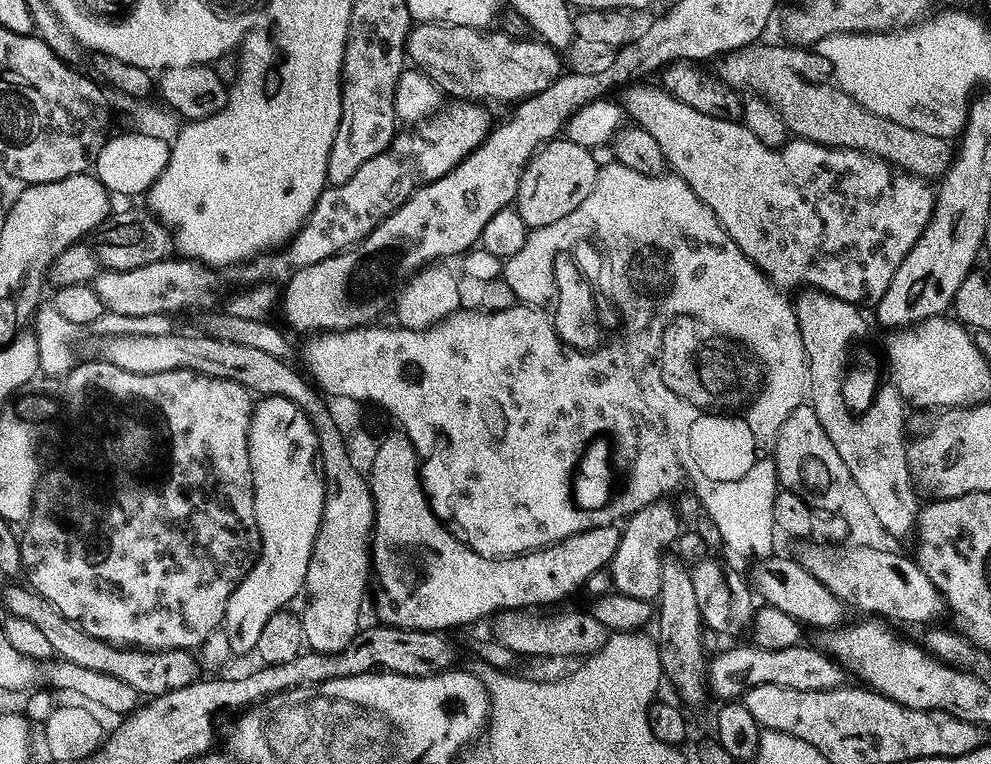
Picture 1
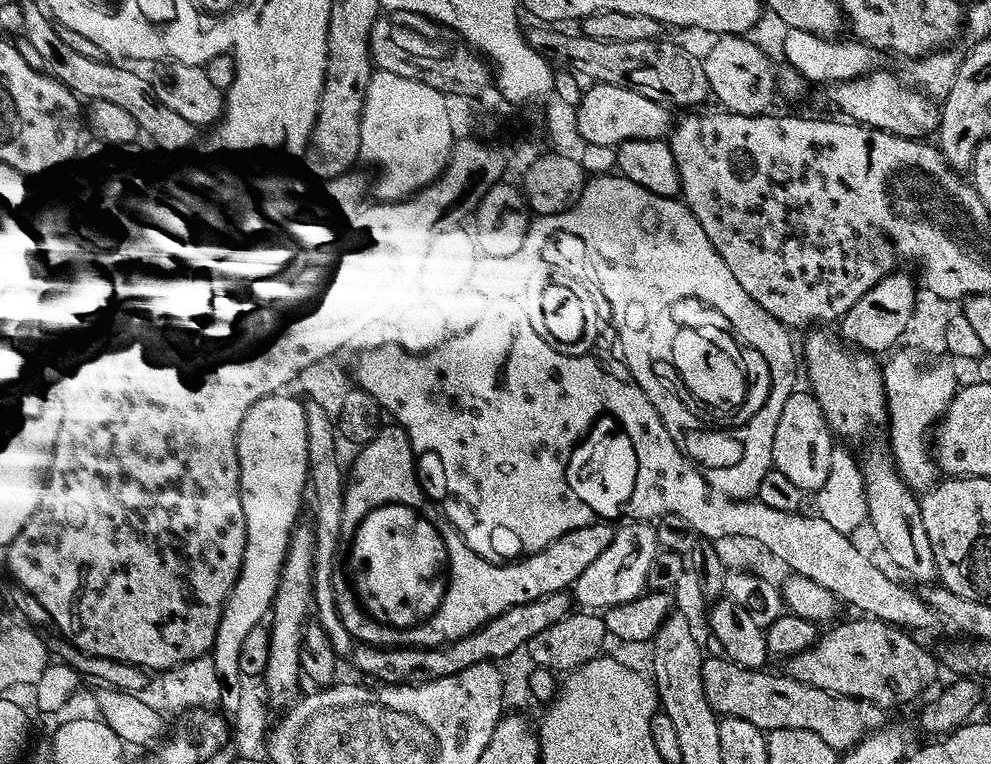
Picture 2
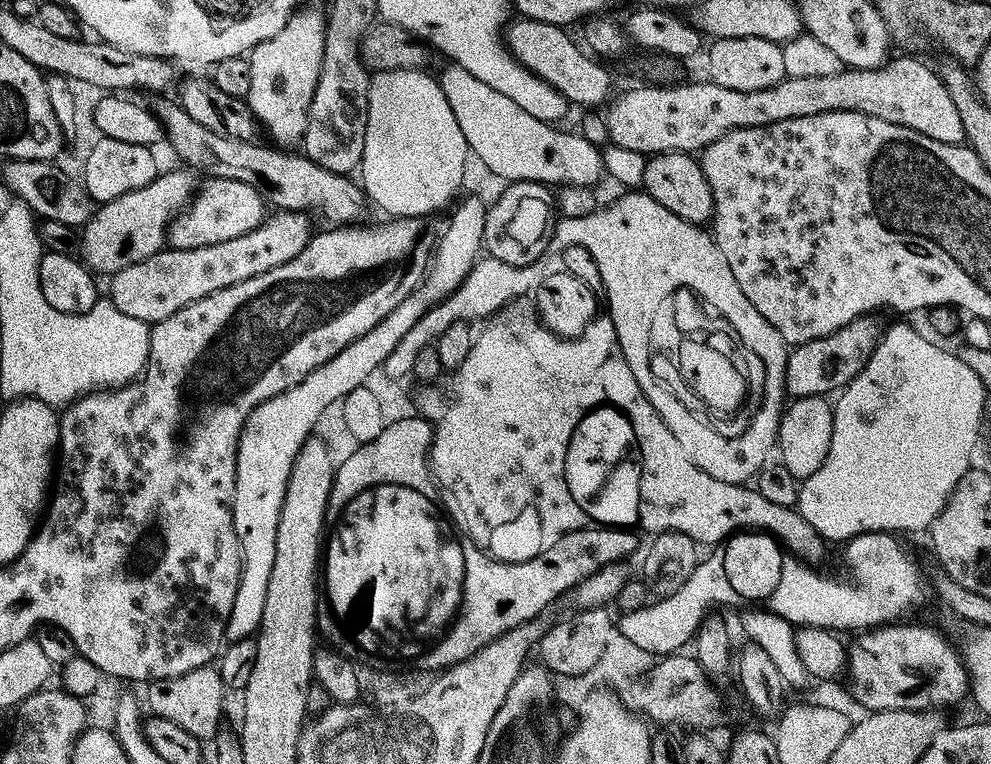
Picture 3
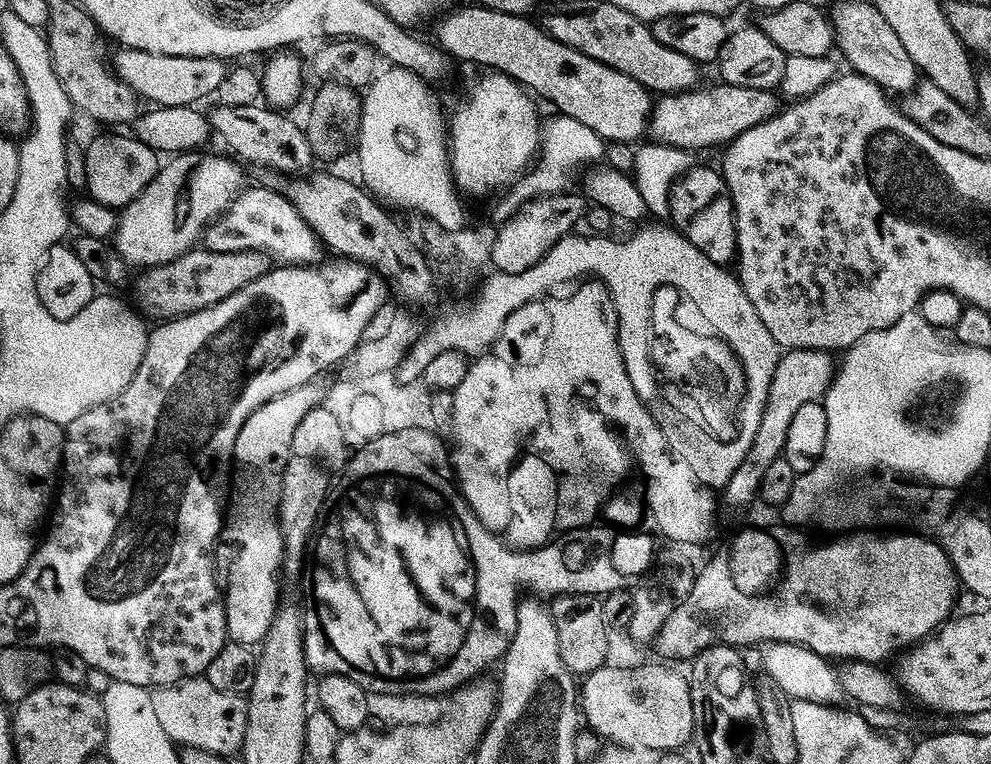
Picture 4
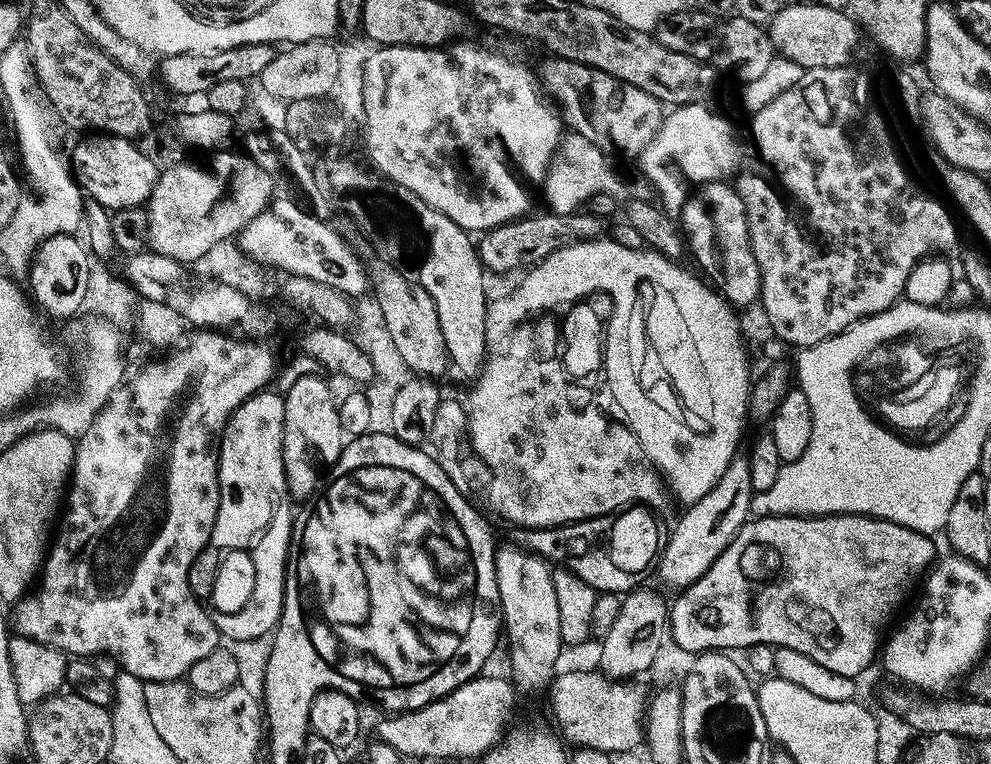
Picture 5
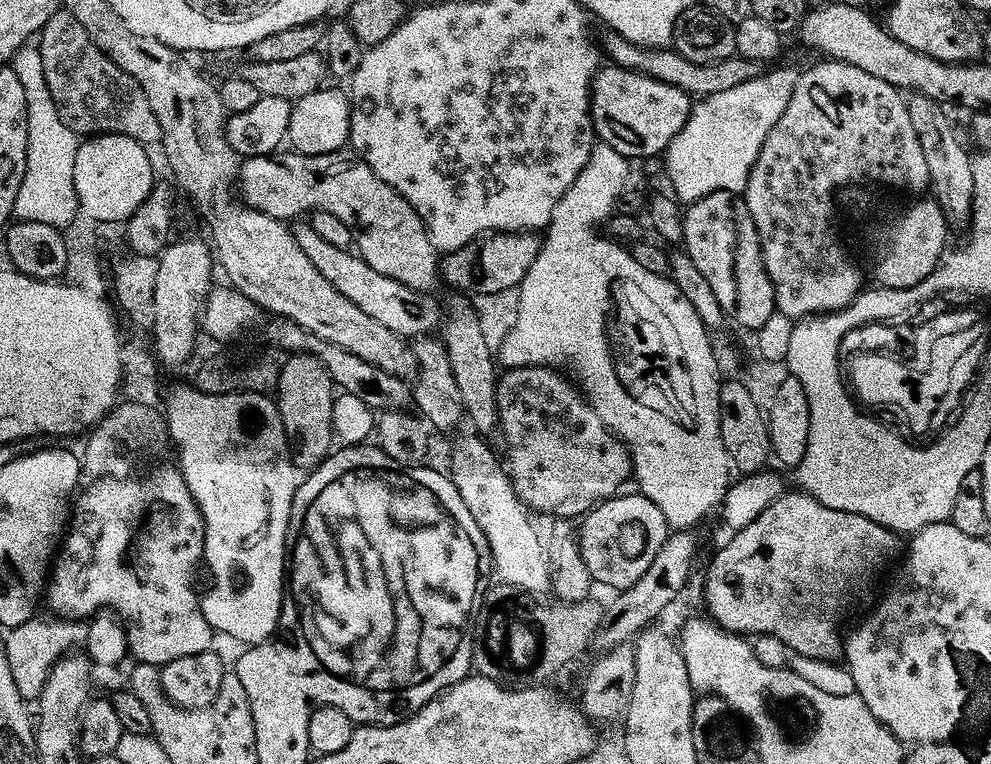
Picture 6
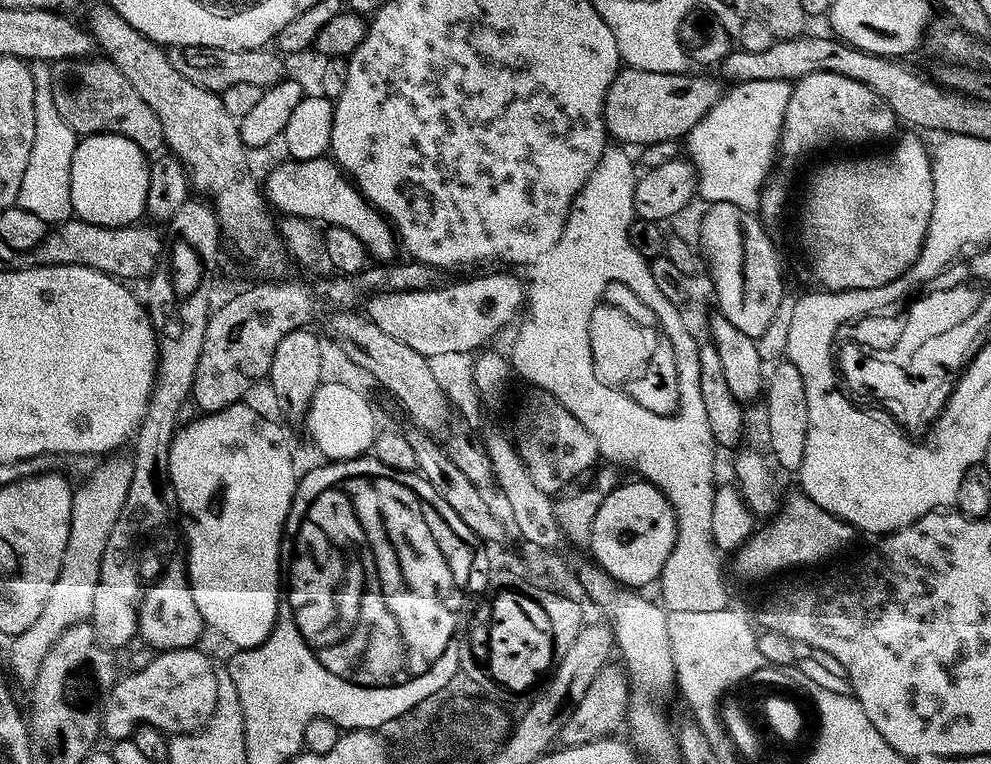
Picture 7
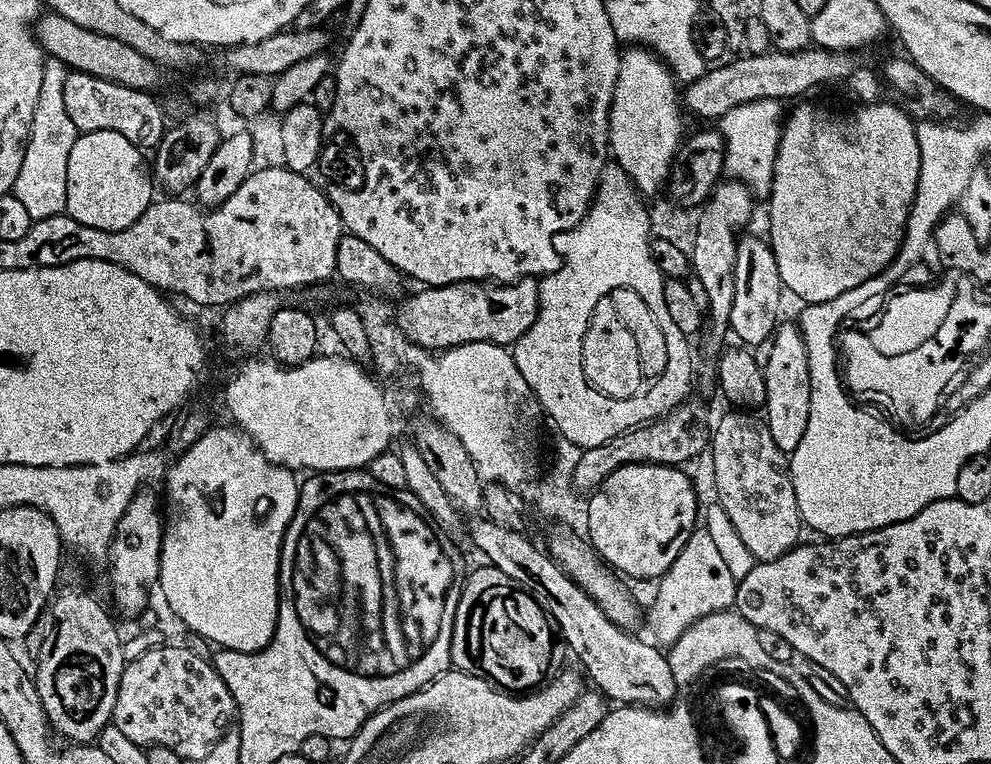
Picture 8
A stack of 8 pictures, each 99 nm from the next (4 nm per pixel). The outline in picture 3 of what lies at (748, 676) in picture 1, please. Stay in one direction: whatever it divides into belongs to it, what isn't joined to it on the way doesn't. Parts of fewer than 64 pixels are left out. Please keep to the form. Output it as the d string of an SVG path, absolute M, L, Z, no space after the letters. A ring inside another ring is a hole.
M893 622L878 628L861 631L853 644L847 645L848 662L846 677L852 696L869 713L890 710L923 711L924 709L944 710L947 704L956 704L970 692L968 672L960 653L936 628L924 624Z

